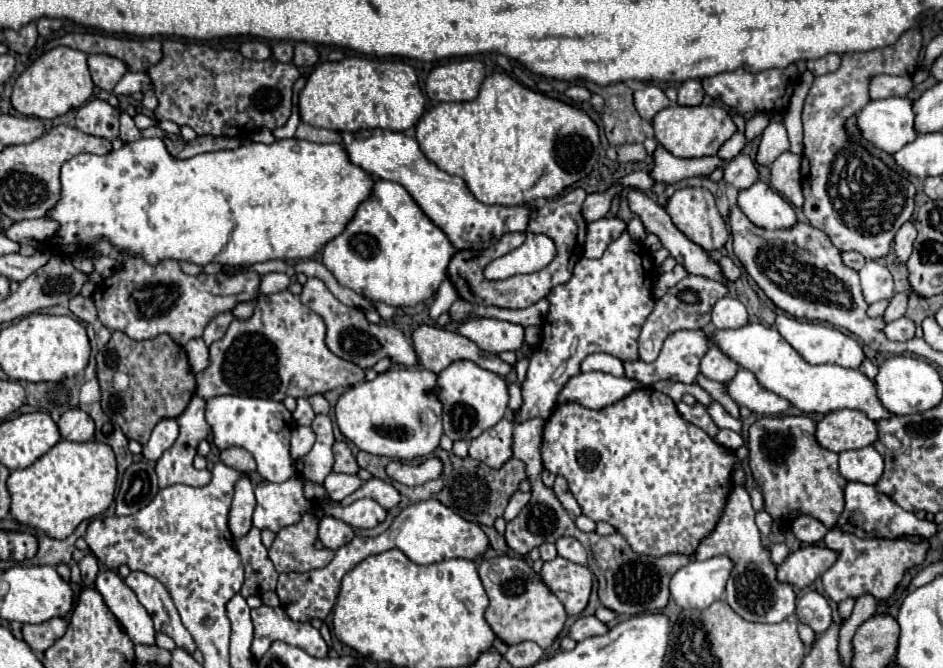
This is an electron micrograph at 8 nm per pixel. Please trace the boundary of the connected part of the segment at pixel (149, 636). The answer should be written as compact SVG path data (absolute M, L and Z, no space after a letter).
M100 572L96 578L96 588L102 594L110 612L126 628L126 634L134 644L154 644L156 630L152 618L146 608L138 602L136 594L118 576L118 572Z

